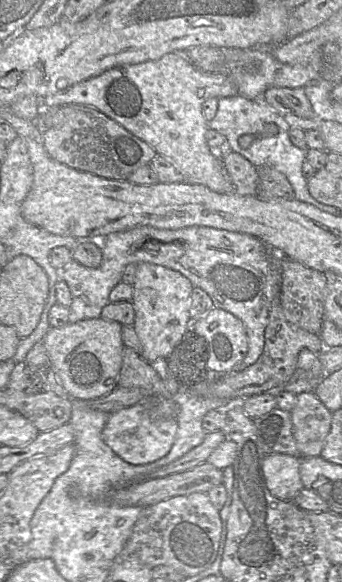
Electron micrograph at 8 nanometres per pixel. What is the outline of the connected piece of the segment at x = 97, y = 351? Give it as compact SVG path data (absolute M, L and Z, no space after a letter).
M103 318L88 319L52 328L42 340L53 370L67 396L76 400L94 400L110 394L118 387L122 366L122 325Z

